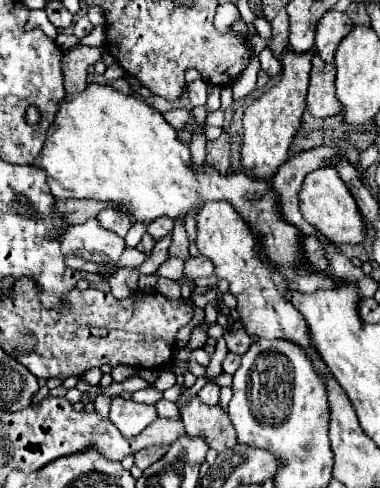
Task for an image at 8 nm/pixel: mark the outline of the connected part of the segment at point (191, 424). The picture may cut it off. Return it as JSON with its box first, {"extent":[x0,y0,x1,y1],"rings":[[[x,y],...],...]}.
{"extent":[181,397,237,453],"rings":[[[193,397],[185,407],[181,407],[181,417],[189,435],[203,435],[209,447],[219,453],[237,443],[235,429],[219,405],[209,407],[201,403],[201,399]]]}

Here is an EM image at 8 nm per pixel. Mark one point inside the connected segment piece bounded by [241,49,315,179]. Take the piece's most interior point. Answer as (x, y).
(270, 124)

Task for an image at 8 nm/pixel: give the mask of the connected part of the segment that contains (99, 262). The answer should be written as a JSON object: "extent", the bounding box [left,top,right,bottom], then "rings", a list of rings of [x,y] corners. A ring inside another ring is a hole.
{"extent":[61,219,125,273],"rings":[[[87,219],[81,225],[73,225],[61,235],[61,253],[65,253],[65,265],[75,271],[101,273],[103,267],[113,267],[125,241],[113,231],[103,229],[97,219]]]}

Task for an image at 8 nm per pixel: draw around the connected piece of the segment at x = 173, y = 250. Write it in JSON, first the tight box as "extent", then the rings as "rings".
{"extent":[169,219,189,259],"rings":[[[183,219],[175,221],[169,255],[179,259],[189,259],[189,239],[184,226]]]}

